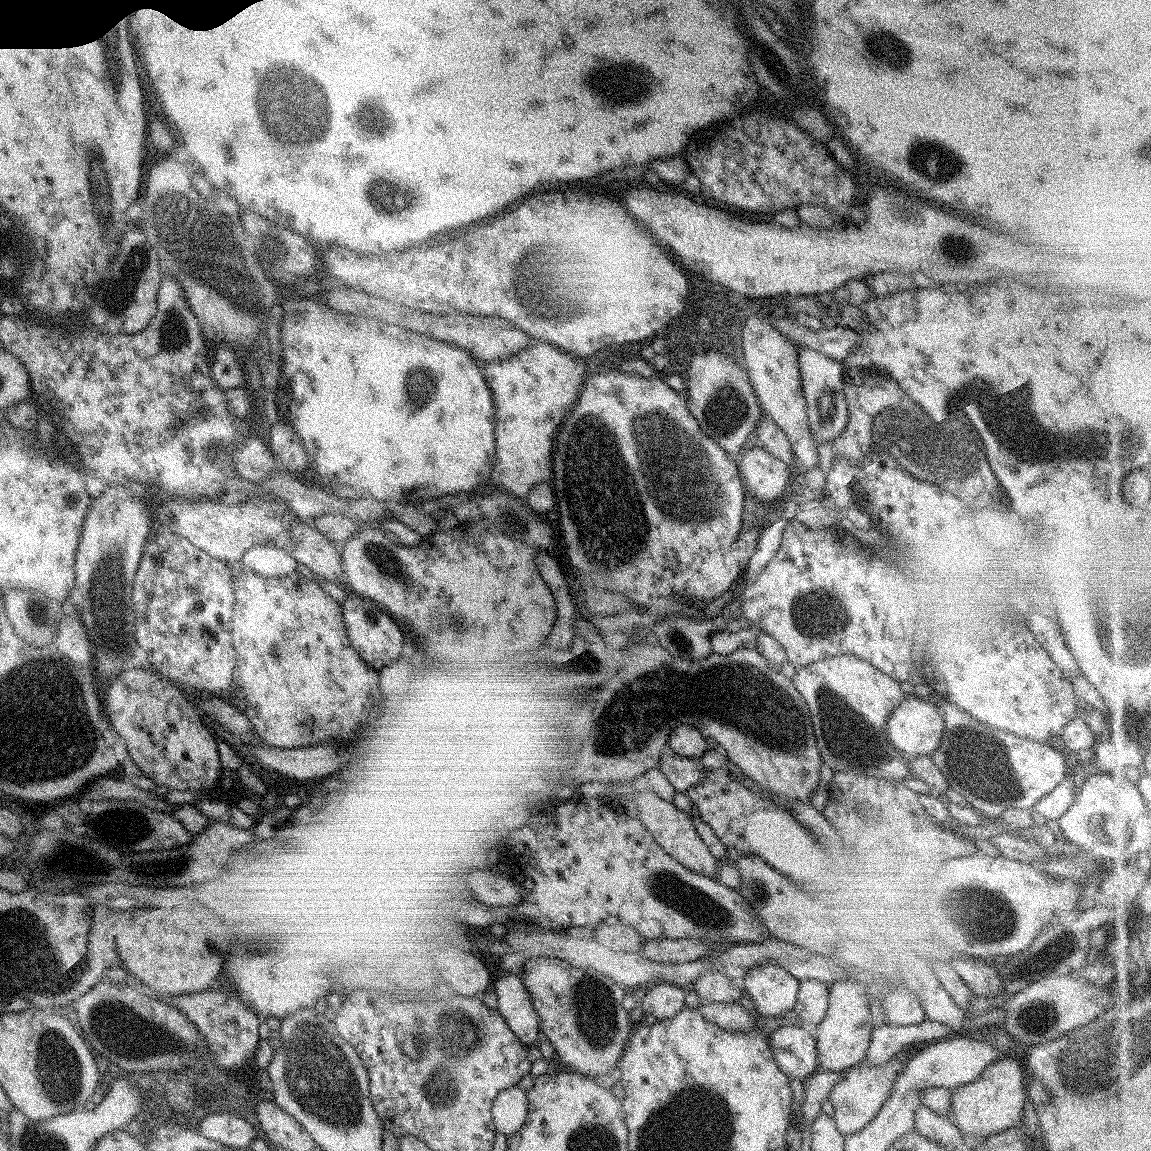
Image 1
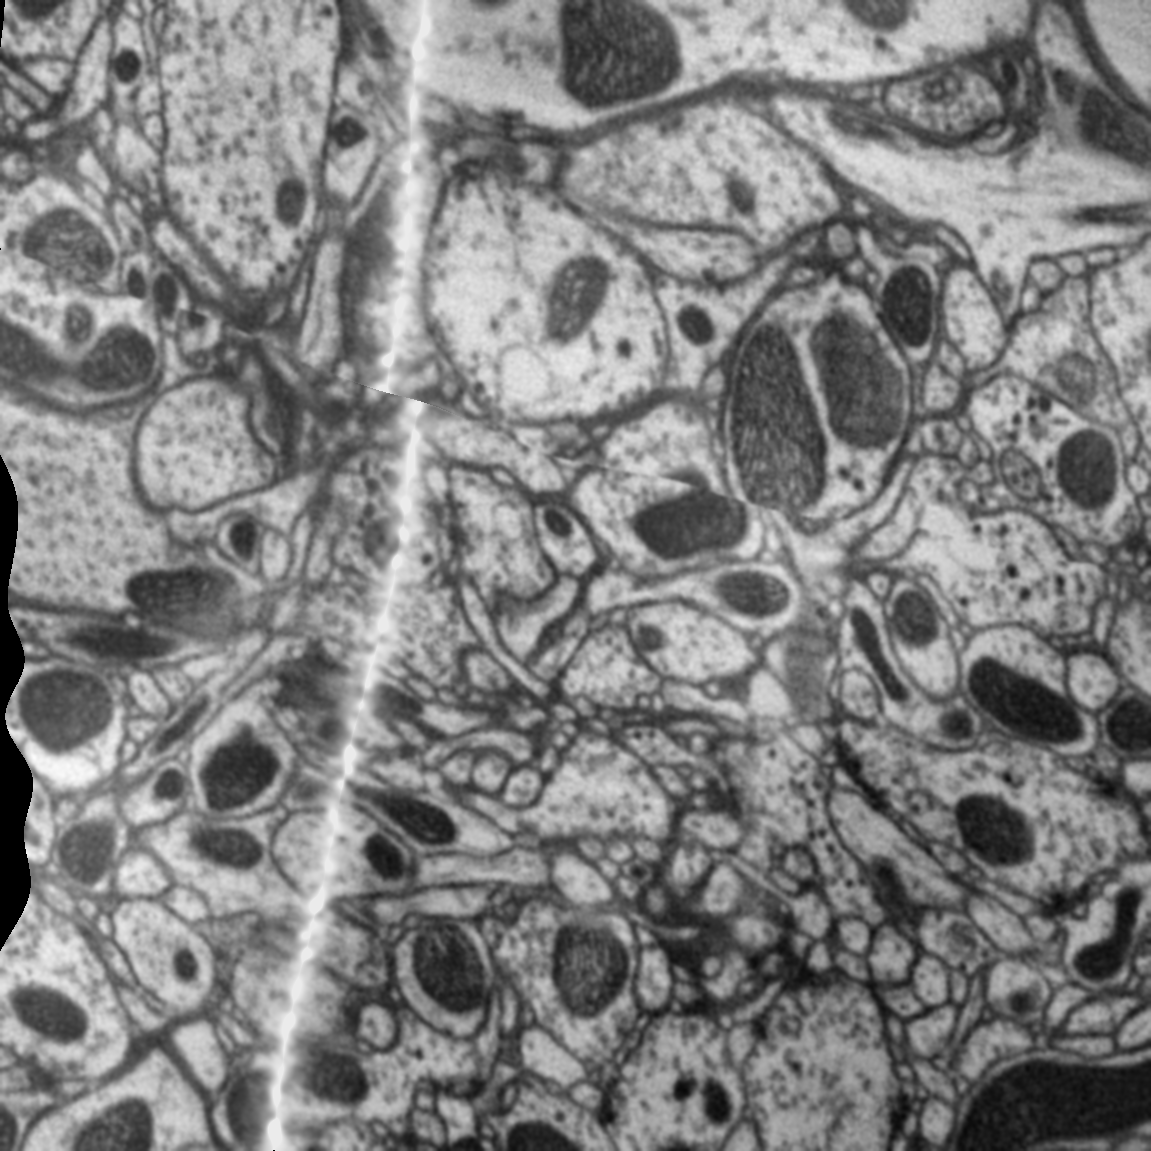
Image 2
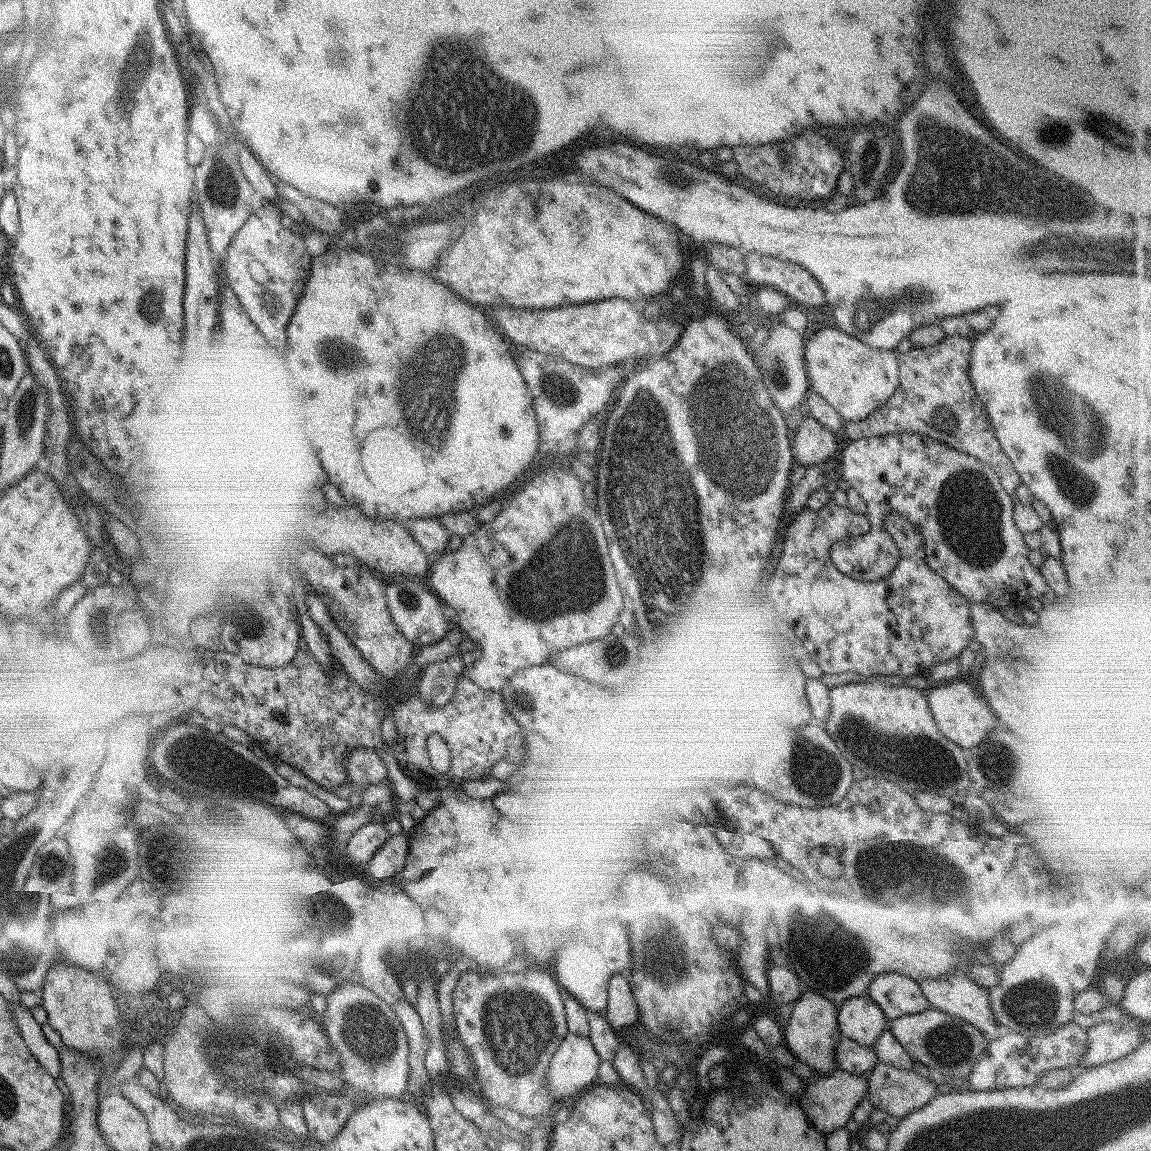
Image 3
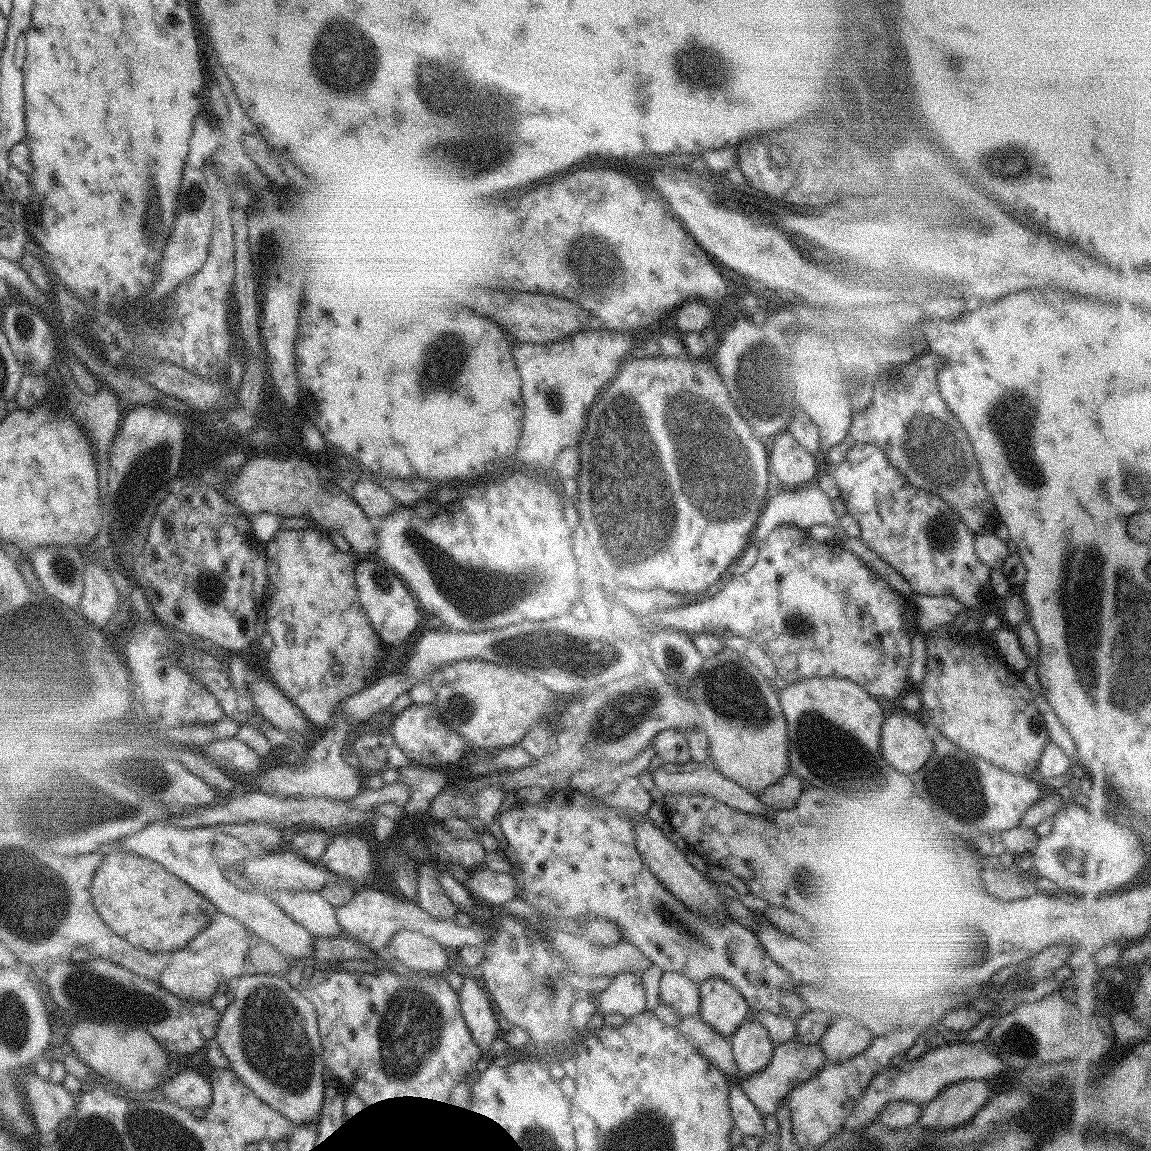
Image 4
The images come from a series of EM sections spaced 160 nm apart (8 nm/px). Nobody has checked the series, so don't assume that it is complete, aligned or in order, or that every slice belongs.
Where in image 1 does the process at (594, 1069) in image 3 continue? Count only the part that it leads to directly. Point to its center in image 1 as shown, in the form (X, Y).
(514, 1006)

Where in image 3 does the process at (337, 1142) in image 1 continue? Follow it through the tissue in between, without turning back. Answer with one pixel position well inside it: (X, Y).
(374, 1051)

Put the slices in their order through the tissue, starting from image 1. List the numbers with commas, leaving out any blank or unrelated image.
1, 4, 2, 3

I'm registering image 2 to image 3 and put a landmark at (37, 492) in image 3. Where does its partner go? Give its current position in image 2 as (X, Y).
(190, 412)

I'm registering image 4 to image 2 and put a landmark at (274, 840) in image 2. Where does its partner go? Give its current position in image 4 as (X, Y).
(99, 886)

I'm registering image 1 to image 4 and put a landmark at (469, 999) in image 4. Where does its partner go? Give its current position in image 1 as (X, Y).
(507, 1012)

